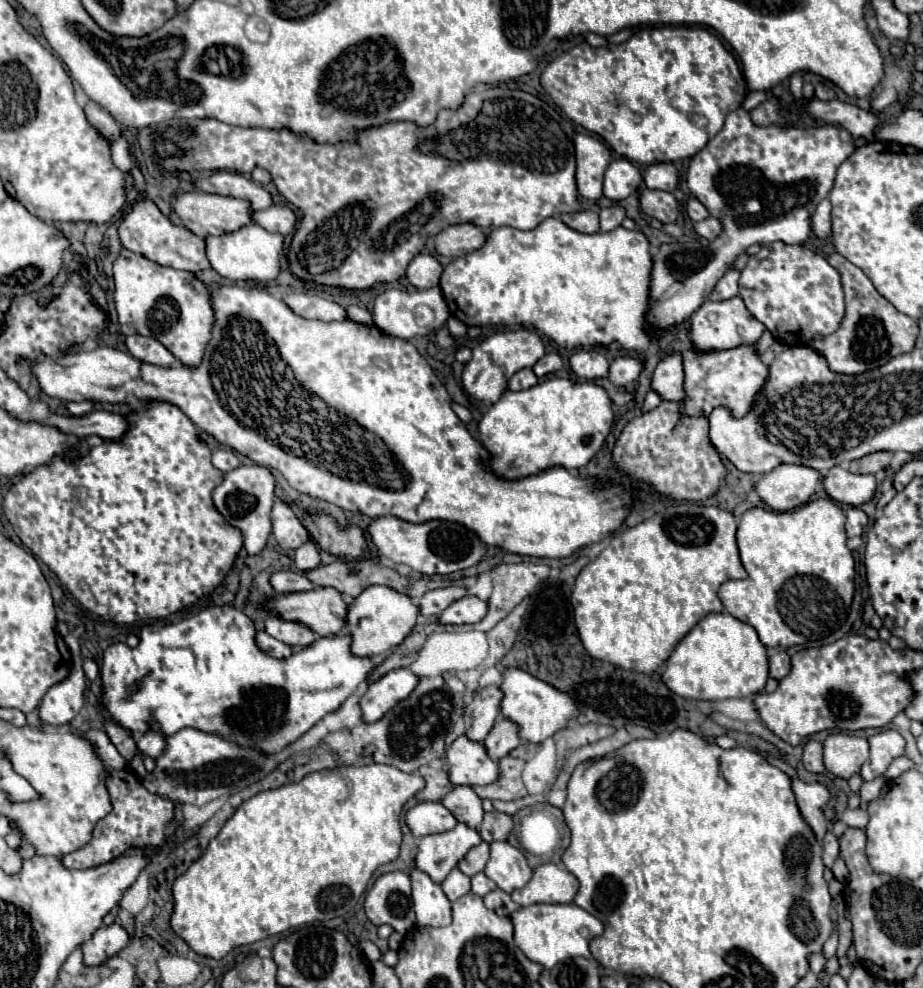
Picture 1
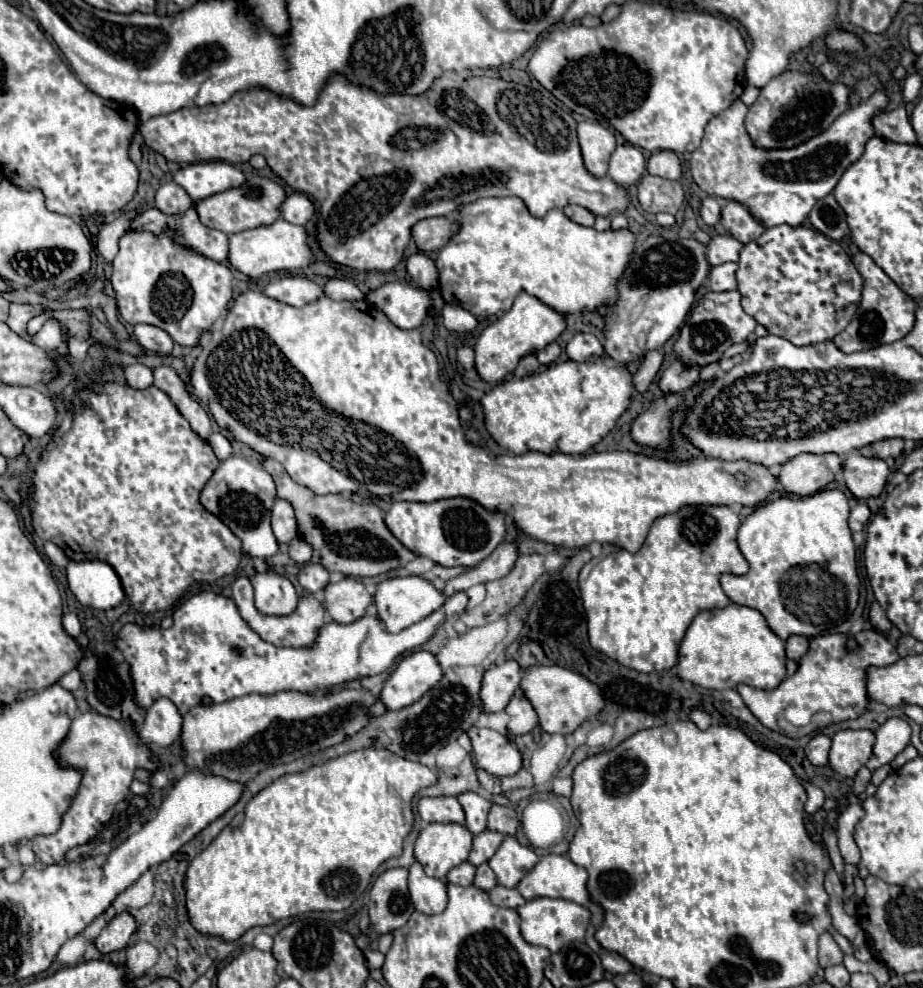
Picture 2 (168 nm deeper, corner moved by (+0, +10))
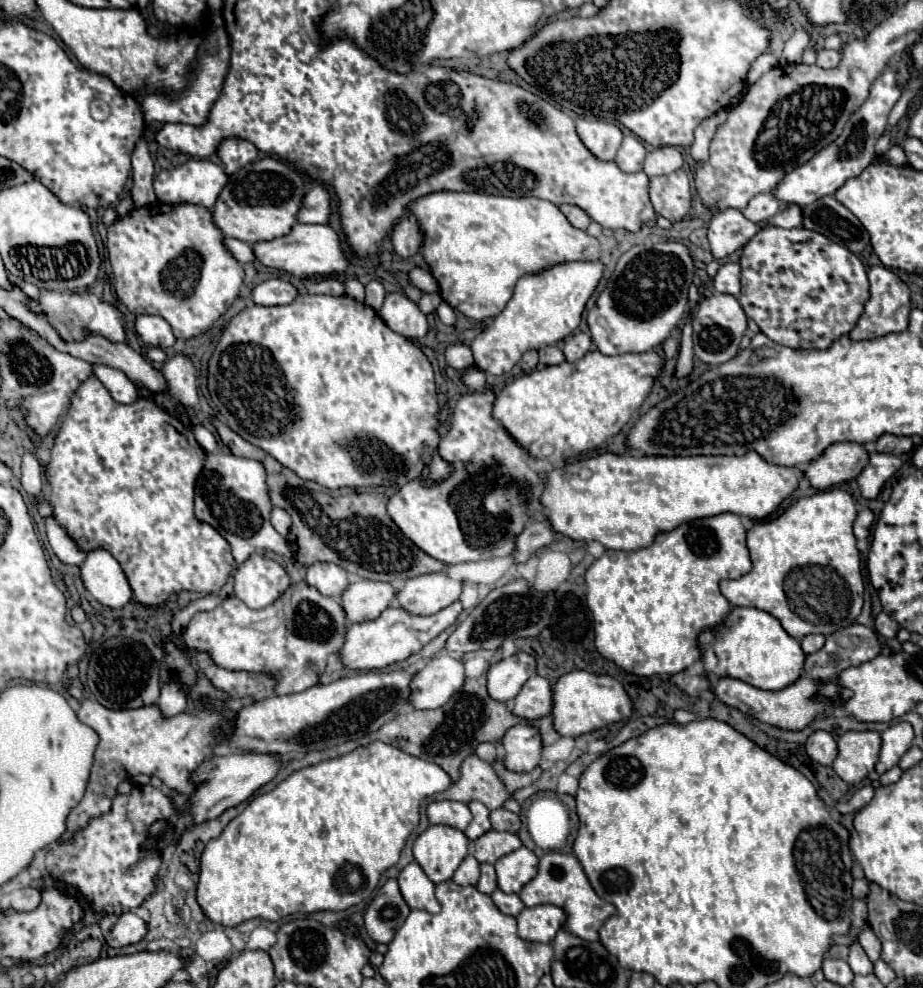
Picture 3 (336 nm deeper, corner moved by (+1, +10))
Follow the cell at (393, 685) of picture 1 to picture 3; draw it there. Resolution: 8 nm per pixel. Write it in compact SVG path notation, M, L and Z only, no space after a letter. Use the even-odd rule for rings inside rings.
M451 655L433 657L413 679L413 699L417 709L443 707L453 693L465 683L465 667L461 659Z

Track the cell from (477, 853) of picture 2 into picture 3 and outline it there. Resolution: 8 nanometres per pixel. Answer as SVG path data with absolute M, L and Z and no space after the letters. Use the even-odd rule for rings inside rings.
M487 831L485 835L481 835L475 843L475 859L479 863L495 863L499 857L519 849L523 843L515 833L499 833L499 831Z

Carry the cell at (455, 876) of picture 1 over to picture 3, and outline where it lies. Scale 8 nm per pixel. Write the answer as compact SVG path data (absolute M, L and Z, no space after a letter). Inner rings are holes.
M467 855L463 859L463 863L459 865L459 869L453 875L453 881L457 885L475 885L479 879L479 863L473 855Z

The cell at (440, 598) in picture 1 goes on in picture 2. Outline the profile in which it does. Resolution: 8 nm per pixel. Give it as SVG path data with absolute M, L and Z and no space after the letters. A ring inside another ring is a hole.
M504 541L494 549L494 553L490 557L486 557L482 561L482 565L476 565L476 567L464 571L462 575L446 581L442 587L442 593L446 597L450 597L458 591L466 591L468 587L472 587L476 583L488 583L488 581L500 579L502 575L506 575L510 571L510 567L514 567L516 557L518 557L516 545Z

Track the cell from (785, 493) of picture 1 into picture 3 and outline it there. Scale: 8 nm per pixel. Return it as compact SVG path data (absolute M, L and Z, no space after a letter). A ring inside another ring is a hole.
M835 443L805 469L805 477L815 489L827 489L855 479L869 463L869 453L861 443Z

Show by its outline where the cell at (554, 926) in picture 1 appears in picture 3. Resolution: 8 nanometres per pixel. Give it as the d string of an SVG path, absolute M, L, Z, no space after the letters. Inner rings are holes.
M555 905L525 907L517 917L519 923L517 935L525 941L551 943L555 933L561 929L563 921L565 921L565 913Z

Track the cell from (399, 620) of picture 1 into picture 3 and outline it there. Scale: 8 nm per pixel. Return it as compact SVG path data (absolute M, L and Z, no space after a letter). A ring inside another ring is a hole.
M427 573L427 575L407 579L405 587L397 593L397 601L401 607L405 607L405 611L409 611L413 615L433 615L433 613L445 609L447 605L451 605L453 601L457 601L461 591L463 591L461 581L455 581L455 579L447 577L445 573Z

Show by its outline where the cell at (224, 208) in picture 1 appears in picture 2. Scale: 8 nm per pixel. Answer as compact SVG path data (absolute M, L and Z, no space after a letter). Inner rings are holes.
M248 169L246 183L242 187L228 189L228 191L210 195L206 199L200 199L200 201L194 203L194 209L196 209L200 221L206 227L218 229L218 231L222 231L226 235L232 235L232 233L246 231L246 229L258 227L258 225L274 223L280 217L278 207L284 201L284 197L286 197L286 193L284 193L284 189L276 181L272 181L268 177L260 177L260 175L256 175L256 173L252 173Z

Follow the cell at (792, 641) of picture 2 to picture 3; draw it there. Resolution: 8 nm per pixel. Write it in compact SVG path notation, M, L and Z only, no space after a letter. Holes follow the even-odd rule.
M807 635L801 639L801 647L805 653L815 653L825 645L825 637L823 635Z

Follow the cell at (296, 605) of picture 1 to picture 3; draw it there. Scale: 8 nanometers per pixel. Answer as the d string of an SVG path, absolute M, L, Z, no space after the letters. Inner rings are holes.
M359 579L341 595L341 605L351 623L377 619L395 599L397 591L389 583Z

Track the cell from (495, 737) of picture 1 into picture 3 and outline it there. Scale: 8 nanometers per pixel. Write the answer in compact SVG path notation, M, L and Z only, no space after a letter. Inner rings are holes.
M533 675L515 697L513 713L517 717L533 721L551 715L551 709L553 709L553 685L545 677Z

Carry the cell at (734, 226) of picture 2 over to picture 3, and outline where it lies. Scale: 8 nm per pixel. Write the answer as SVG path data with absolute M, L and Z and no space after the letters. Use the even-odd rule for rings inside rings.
M761 193L749 201L749 207L745 207L743 215L747 219L753 219L755 223L763 223L765 219L773 217L781 209L781 201L773 193Z

